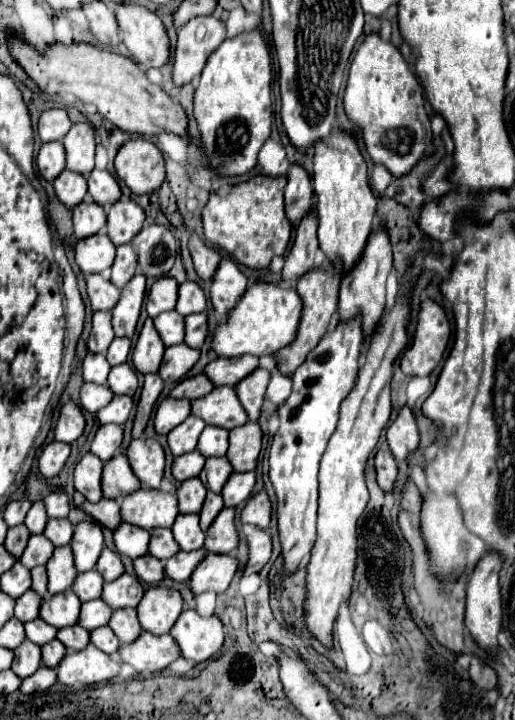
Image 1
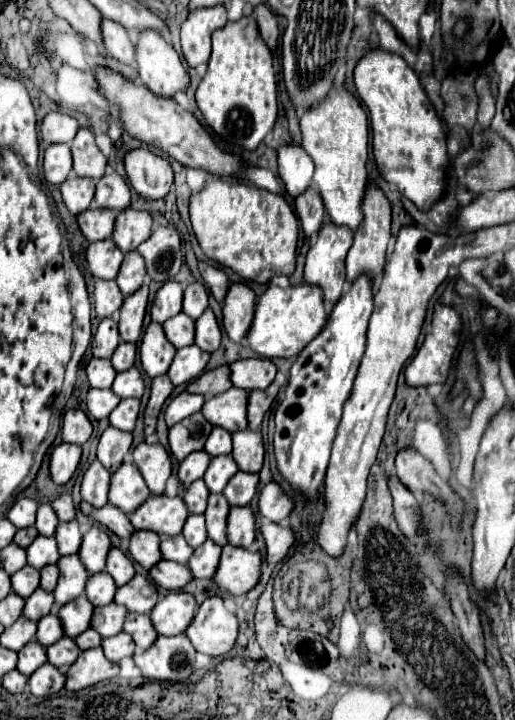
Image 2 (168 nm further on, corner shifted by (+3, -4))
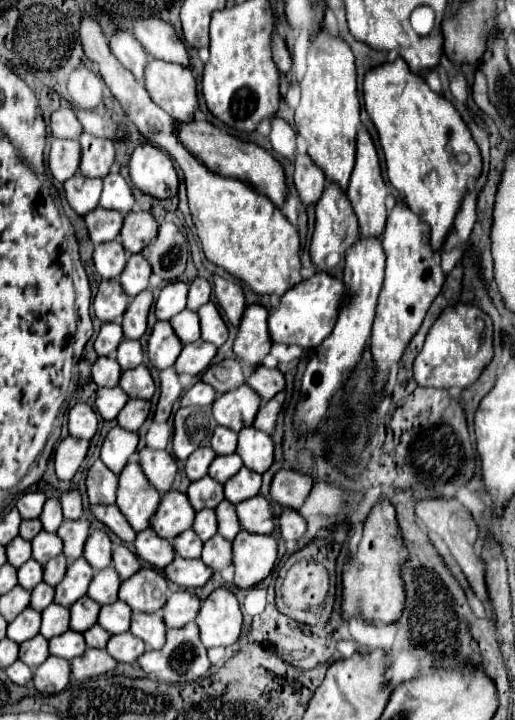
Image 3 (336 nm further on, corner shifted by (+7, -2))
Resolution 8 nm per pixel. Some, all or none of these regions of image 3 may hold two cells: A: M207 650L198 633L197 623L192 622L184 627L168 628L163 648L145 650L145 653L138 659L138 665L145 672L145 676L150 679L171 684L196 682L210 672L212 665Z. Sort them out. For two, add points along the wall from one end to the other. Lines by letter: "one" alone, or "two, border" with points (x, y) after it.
A: one

